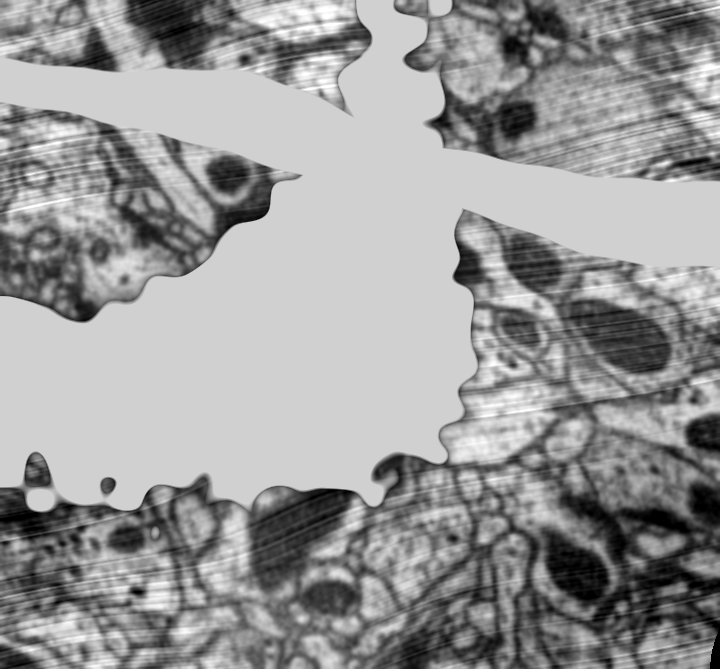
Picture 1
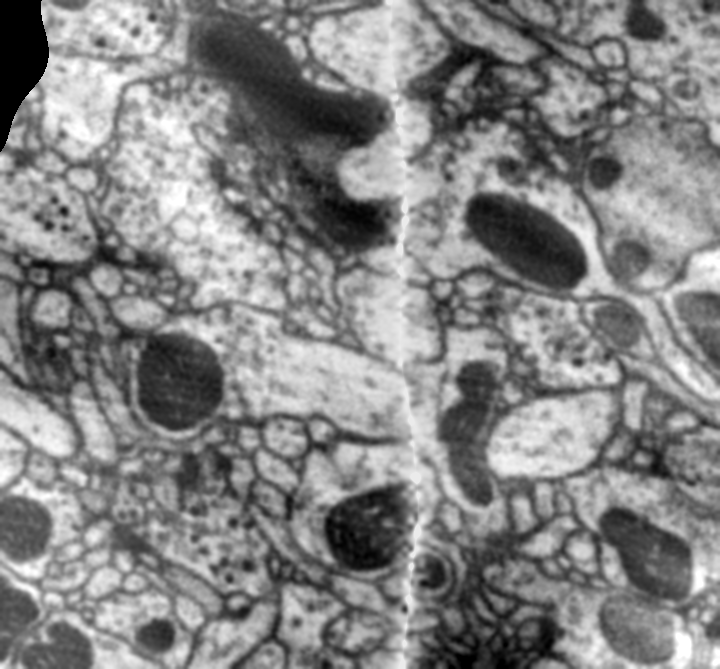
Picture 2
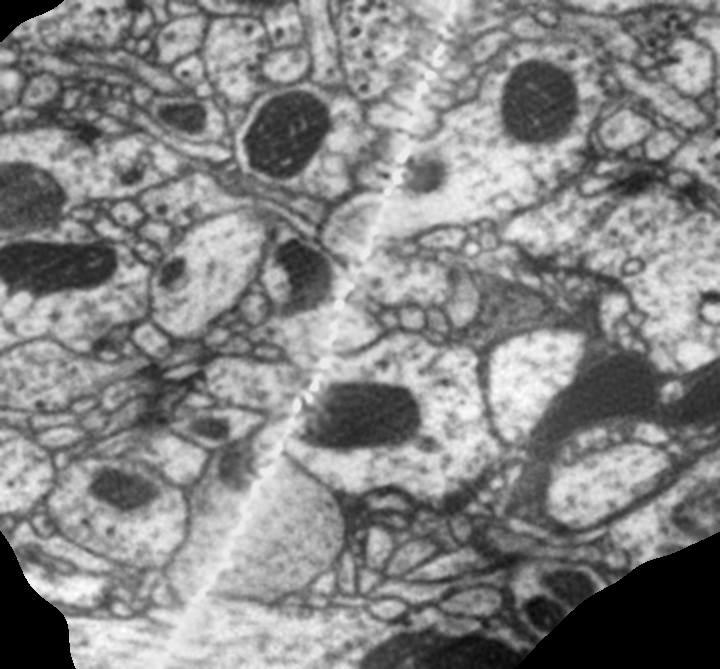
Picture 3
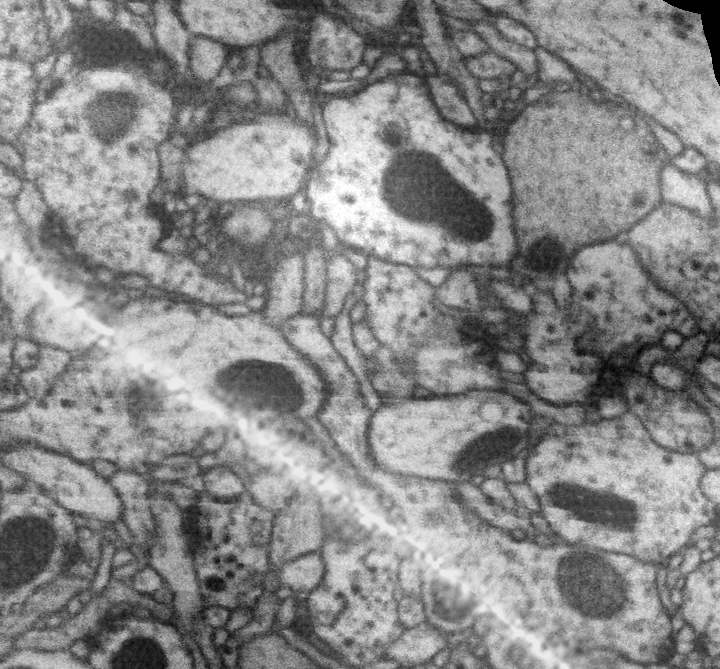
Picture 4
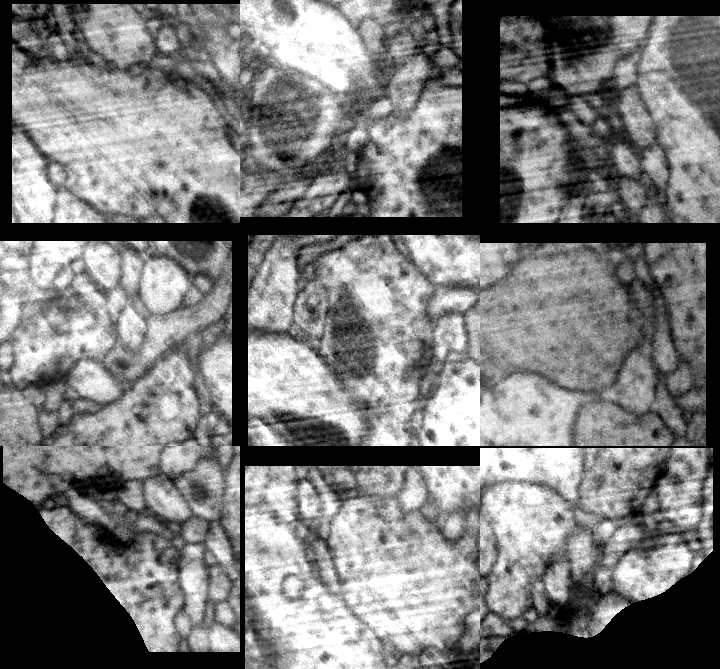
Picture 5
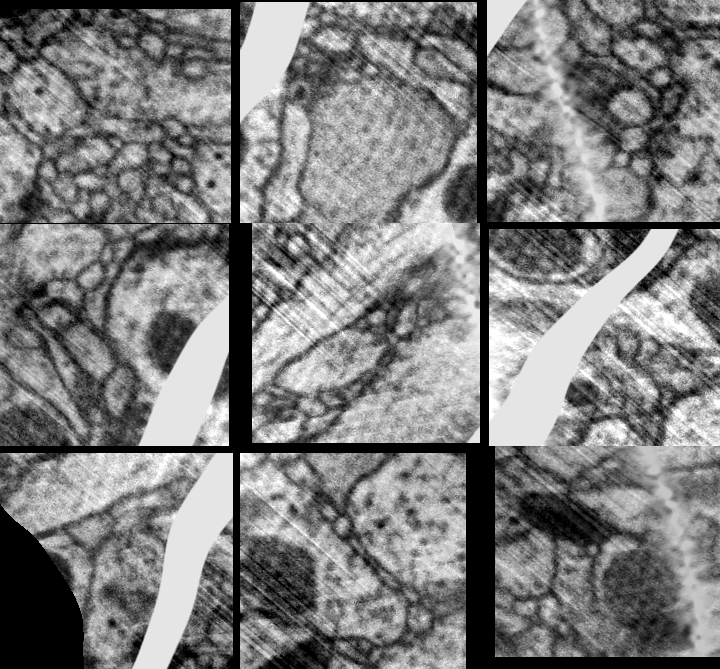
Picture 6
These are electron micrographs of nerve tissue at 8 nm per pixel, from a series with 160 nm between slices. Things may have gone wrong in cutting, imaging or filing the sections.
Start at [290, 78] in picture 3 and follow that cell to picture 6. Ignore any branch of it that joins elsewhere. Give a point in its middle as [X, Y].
[631, 106]

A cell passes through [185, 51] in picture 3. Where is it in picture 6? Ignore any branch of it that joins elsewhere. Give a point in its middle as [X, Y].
[88, 153]

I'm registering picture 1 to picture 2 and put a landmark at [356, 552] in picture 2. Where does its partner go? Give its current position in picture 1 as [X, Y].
[272, 569]

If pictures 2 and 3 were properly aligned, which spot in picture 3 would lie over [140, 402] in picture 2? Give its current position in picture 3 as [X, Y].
[558, 64]

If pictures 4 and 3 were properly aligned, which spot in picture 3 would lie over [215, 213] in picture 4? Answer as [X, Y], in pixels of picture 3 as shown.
[551, 294]

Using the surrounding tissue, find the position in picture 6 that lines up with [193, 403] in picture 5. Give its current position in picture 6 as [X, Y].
[718, 34]

